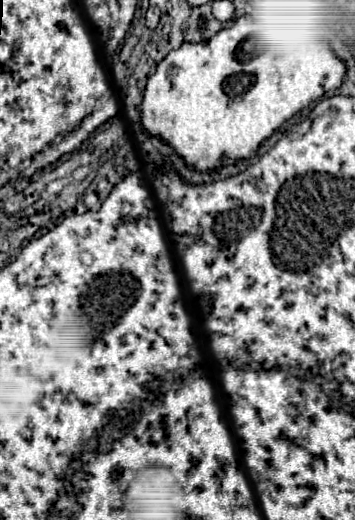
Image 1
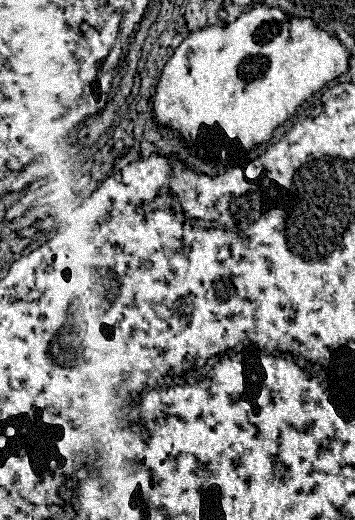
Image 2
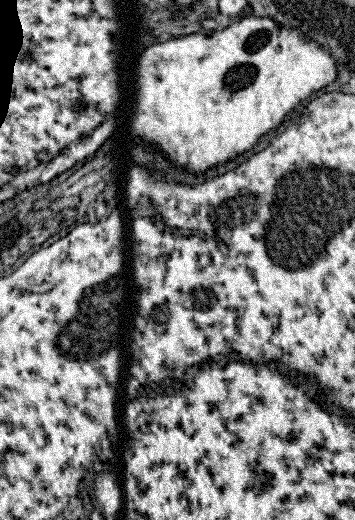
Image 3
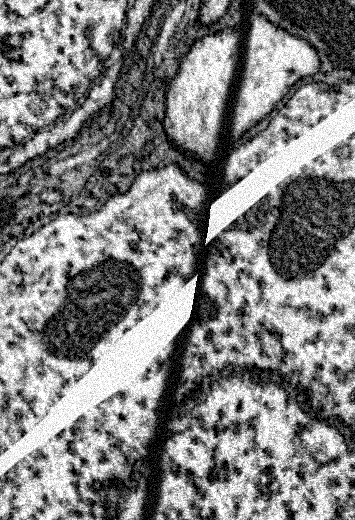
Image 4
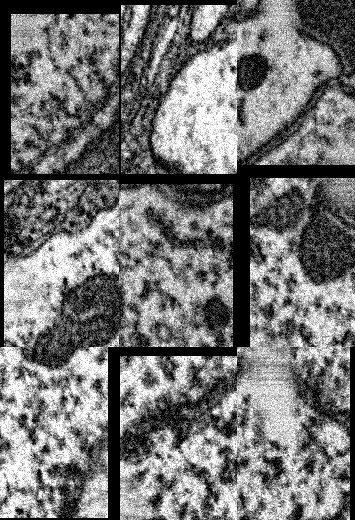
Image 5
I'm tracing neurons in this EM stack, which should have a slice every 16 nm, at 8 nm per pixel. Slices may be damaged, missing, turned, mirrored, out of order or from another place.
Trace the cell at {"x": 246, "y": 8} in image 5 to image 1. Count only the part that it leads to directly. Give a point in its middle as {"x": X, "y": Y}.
{"x": 224, "y": 11}

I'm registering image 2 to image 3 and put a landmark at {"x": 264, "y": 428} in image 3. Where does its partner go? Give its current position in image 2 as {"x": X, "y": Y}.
{"x": 282, "y": 420}

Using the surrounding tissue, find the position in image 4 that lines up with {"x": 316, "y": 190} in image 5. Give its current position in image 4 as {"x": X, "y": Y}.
{"x": 284, "y": 192}

